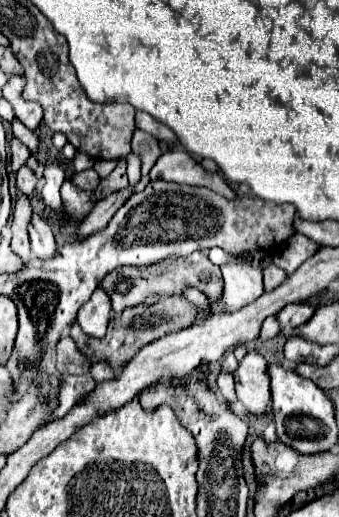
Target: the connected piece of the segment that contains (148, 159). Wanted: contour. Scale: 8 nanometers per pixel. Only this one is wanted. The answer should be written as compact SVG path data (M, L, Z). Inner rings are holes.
M136 130L132 138L132 150L142 156L142 172L150 172L156 160L162 156L160 142L142 130Z

